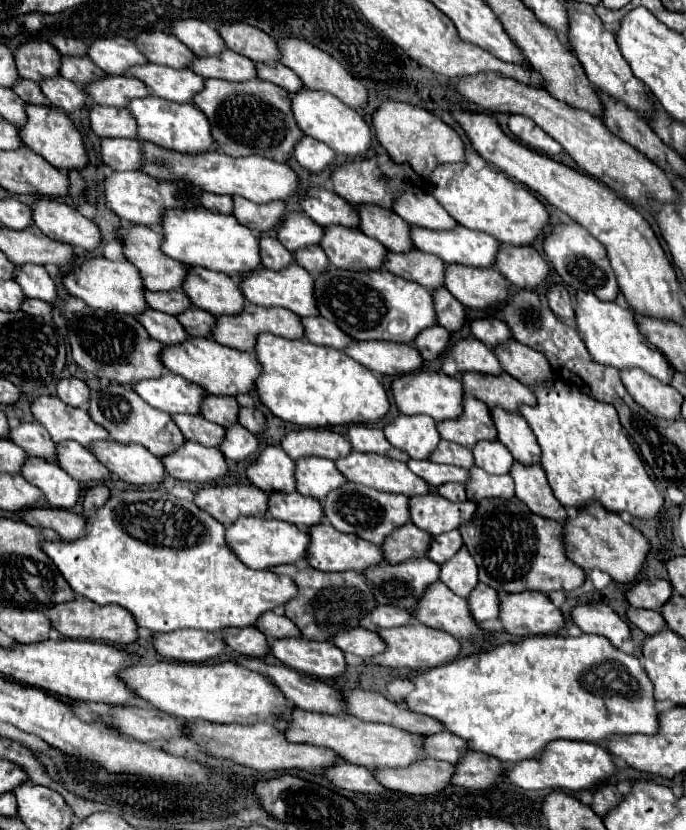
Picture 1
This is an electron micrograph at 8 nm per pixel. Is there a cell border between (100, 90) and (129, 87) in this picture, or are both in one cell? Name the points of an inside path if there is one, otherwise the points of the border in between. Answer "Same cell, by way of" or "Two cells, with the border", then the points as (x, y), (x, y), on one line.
Same cell, by way of (122, 80)

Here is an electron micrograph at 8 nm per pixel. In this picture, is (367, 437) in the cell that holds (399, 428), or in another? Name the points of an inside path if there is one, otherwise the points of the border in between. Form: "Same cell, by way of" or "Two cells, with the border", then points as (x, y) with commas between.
Two cells, with the border (383, 430), (385, 438), (395, 448), (406, 452), (410, 459)

